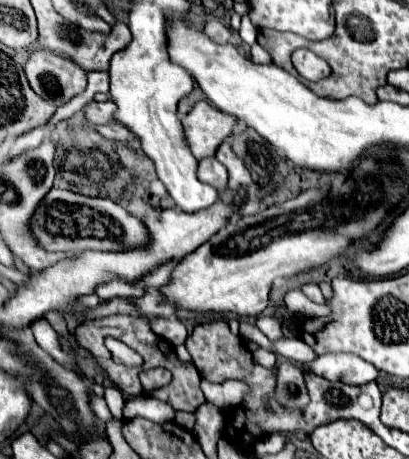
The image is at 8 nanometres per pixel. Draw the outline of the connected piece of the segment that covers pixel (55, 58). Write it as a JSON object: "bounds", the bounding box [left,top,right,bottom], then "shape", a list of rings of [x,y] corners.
{"bounds":[24,50,86,106],"shape":[[[50,50],[32,52],[24,64],[24,72],[30,88],[54,106],[66,104],[86,88],[86,72],[74,60]]]}

